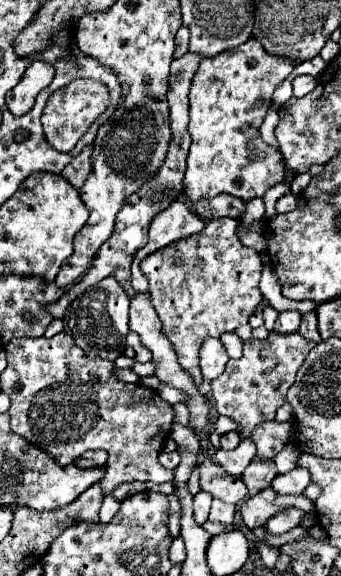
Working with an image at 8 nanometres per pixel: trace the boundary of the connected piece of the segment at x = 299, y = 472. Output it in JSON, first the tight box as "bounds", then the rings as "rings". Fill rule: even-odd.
{"bounds":[272,467,310,495],"rings":[[[296,467],[272,481],[272,489],[280,495],[300,495],[310,483],[310,473],[304,467]]]}

